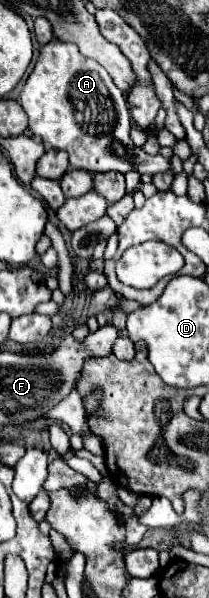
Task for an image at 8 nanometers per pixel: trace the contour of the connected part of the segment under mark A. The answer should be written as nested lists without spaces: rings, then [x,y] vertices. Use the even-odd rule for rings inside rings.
[[[52,40],[52,42],[48,42],[48,46],[42,46],[40,48],[40,56],[38,56],[38,60],[36,60],[36,66],[34,66],[34,70],[32,70],[32,74],[30,74],[30,78],[26,80],[26,84],[24,84],[24,88],[22,88],[22,94],[20,94],[20,104],[22,104],[22,108],[24,108],[24,112],[28,114],[28,120],[30,120],[30,124],[28,124],[28,128],[32,130],[32,134],[34,136],[40,136],[44,142],[48,142],[52,148],[58,148],[58,150],[66,150],[68,154],[70,154],[70,166],[72,168],[82,168],[82,170],[88,170],[88,172],[108,172],[108,170],[116,170],[116,172],[122,172],[122,174],[126,174],[128,170],[146,170],[146,168],[142,168],[142,166],[146,166],[146,164],[140,164],[140,150],[136,150],[136,146],[132,144],[132,140],[130,140],[130,128],[132,128],[132,122],[130,122],[130,110],[128,110],[128,104],[126,104],[126,96],[124,96],[124,92],[112,82],[112,78],[110,78],[110,74],[96,62],[96,60],[90,60],[90,58],[84,58],[82,54],[80,54],[80,50],[72,44],[72,42],[60,42],[60,40]],[[112,142],[120,142],[124,148],[126,148],[126,158],[124,156],[116,156],[114,154],[114,150],[112,150]]]

